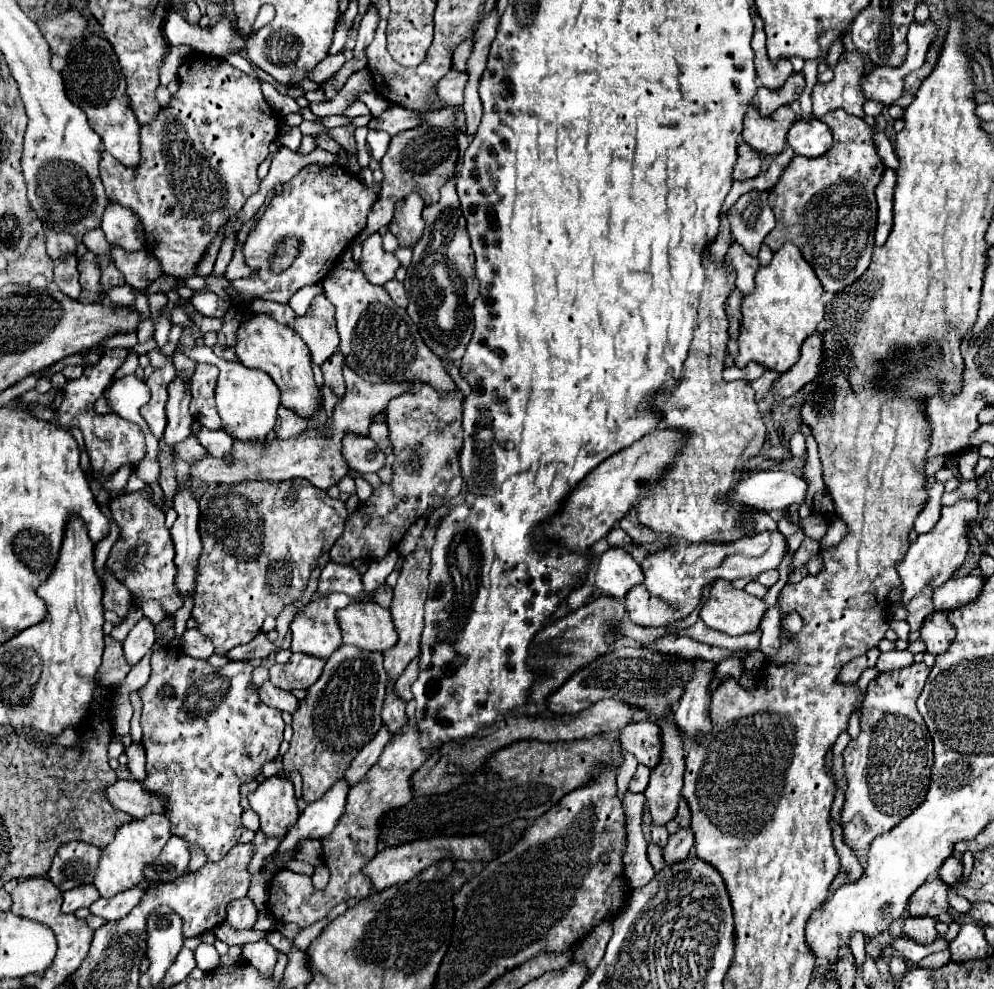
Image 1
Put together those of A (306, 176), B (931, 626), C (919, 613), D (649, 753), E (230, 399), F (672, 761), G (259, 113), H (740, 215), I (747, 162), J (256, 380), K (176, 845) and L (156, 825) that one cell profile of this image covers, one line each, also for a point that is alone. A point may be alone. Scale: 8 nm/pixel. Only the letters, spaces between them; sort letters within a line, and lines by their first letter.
A
B
C
D
E J
F
G
H
I
K
L

